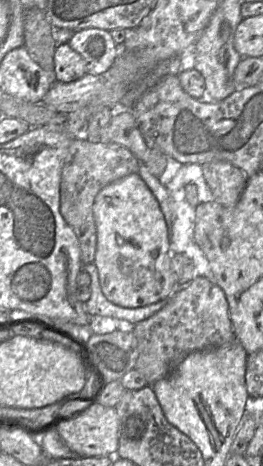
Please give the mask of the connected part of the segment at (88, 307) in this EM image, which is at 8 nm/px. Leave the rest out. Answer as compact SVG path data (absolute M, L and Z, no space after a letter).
M94 263L83 264L83 271L87 272L91 279L89 286L91 296L87 302L83 303L83 308L99 322L100 326L114 328L134 326L161 310L169 302L169 298L166 298L139 308L120 307L111 303L104 296L100 286L99 274Z

